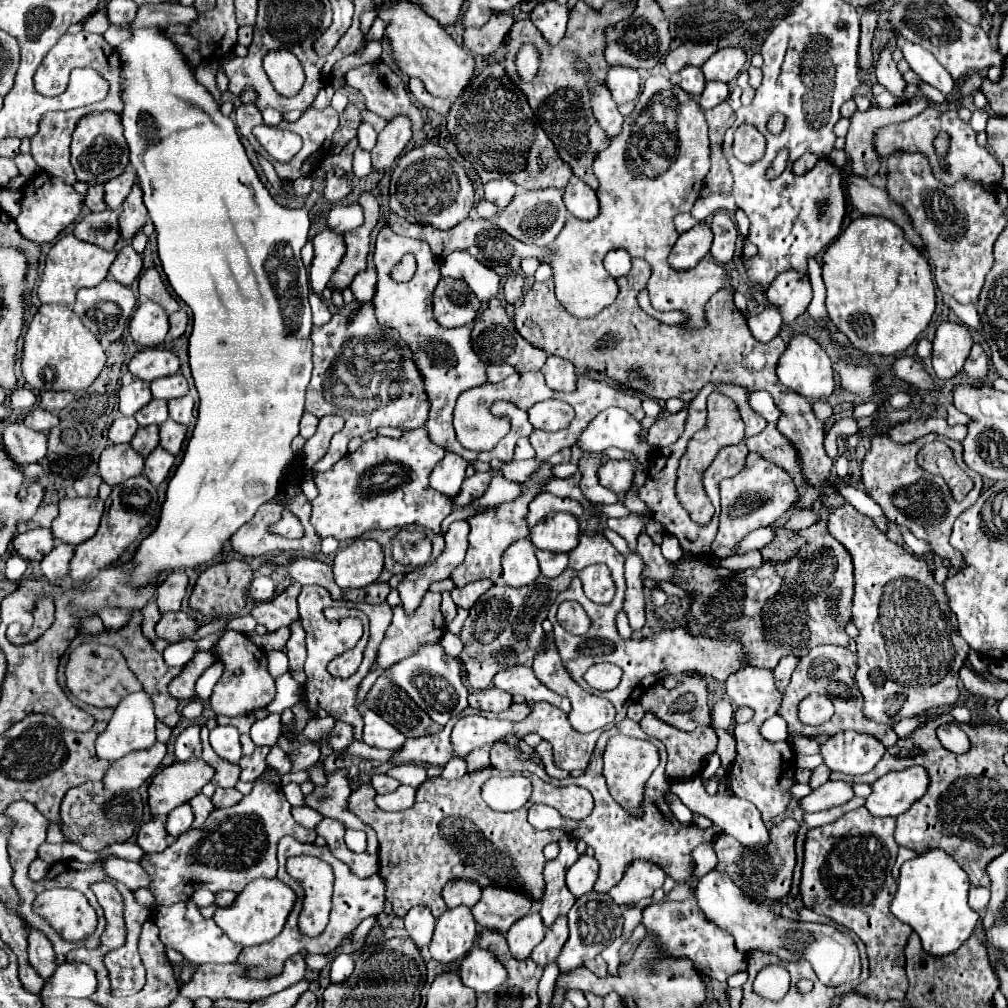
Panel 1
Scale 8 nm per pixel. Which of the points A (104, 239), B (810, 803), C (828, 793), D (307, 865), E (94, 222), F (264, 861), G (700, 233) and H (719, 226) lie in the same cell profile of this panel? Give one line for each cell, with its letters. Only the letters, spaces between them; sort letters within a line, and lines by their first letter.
A E
B C
D
F
G
H

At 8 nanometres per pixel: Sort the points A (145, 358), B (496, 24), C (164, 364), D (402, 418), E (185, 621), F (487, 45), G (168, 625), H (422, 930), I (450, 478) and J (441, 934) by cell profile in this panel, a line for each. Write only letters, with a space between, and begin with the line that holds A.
A C
B F
D
E G
H
I
J

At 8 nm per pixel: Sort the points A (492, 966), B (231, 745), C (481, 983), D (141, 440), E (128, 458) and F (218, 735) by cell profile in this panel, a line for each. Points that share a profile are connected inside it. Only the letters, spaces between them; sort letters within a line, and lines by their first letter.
A C
B F
D
E

